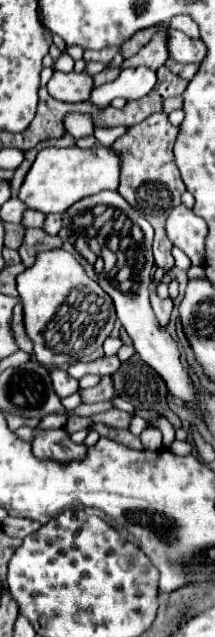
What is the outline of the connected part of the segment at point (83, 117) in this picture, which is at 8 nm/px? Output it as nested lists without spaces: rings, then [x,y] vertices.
[[[67,113],[63,119],[63,127],[75,139],[85,137],[85,135],[93,135],[93,119],[89,113]]]

